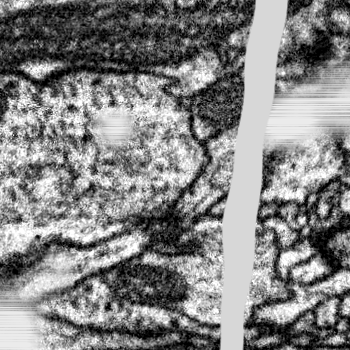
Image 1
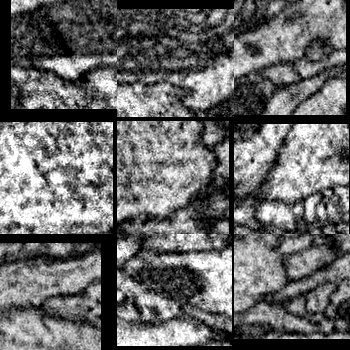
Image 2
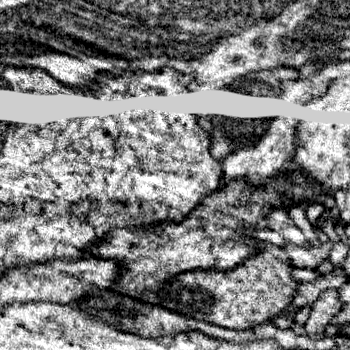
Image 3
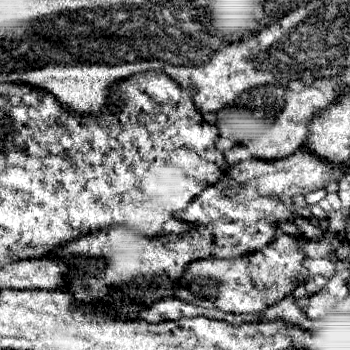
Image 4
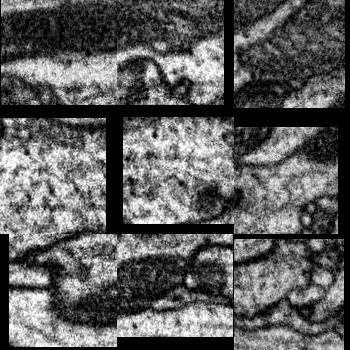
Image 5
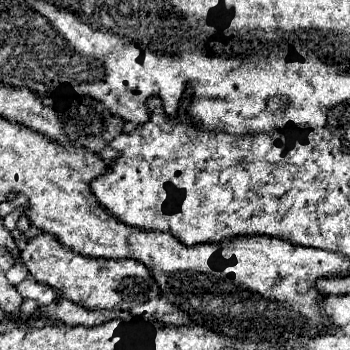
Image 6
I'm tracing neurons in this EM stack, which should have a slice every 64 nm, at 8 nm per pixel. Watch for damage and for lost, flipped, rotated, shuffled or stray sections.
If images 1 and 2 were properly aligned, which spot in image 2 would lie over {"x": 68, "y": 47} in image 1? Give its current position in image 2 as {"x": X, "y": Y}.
{"x": 89, "y": 39}

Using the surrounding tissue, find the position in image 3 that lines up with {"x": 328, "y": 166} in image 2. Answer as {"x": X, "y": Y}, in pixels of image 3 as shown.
{"x": 329, "y": 171}

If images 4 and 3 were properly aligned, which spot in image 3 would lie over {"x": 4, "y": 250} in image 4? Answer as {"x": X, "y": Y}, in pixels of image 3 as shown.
{"x": 4, "y": 255}

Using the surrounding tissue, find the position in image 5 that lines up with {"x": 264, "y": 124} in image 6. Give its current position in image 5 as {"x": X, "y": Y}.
{"x": 73, "y": 124}

